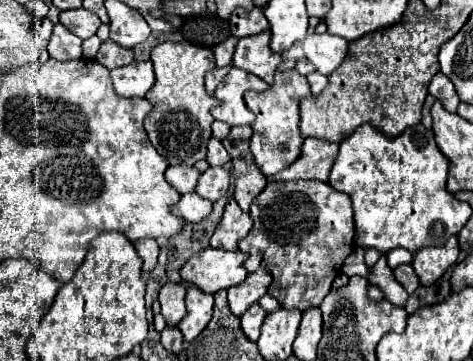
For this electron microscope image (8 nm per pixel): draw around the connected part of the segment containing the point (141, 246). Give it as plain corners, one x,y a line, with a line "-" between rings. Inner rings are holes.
141,238
135,242
135,248
139,252
139,256
143,258
143,272
147,274
149,270
153,270
153,266
157,264
157,256
159,256
159,246
153,238

